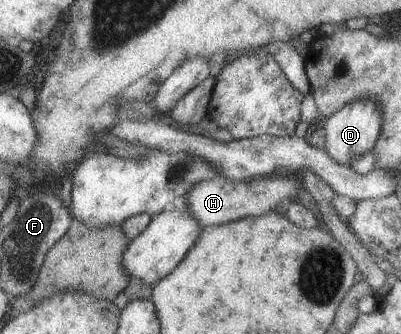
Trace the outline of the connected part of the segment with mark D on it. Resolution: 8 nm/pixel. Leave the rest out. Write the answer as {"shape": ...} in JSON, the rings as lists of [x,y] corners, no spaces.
{"shape":[[[358,100],[346,103],[326,118],[324,129],[324,150],[342,166],[347,166],[355,156],[362,156],[376,144],[381,129],[381,114],[375,102]]]}

